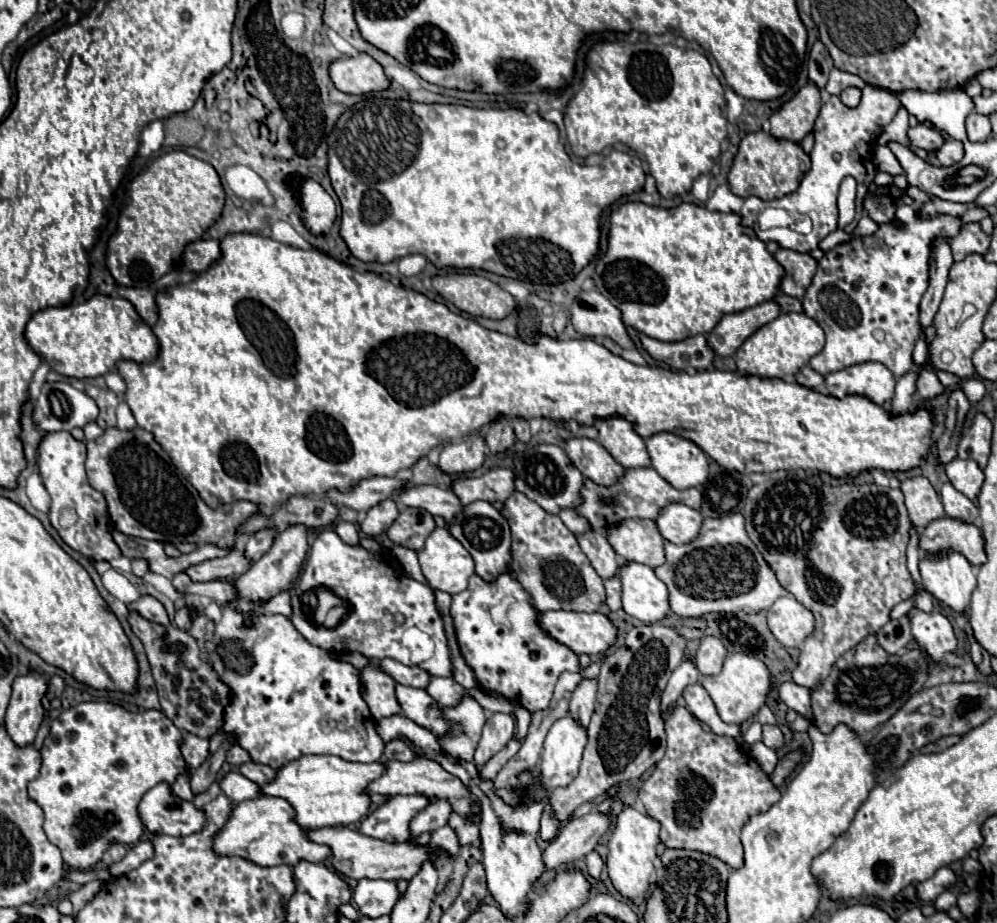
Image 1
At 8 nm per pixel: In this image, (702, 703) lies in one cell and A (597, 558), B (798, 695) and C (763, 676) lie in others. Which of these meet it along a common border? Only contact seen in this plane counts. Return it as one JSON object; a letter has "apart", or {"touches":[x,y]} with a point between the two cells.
{"A":"apart","B":"apart","C":{"touches":[715,706]}}

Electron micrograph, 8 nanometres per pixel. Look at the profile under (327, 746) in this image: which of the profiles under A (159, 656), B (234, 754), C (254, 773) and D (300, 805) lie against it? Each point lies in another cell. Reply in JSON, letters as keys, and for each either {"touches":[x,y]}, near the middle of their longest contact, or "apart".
{"A":{"touches":[223,684]},"B":{"touches":[244,749]},"C":{"touches":[263,764]},"D":{"touches":[329,754]}}

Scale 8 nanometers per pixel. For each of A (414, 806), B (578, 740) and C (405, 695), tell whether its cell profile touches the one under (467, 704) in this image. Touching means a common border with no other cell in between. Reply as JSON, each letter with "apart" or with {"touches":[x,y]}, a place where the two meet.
{"A":"apart","B":"apart","C":{"touches":[446,721]}}

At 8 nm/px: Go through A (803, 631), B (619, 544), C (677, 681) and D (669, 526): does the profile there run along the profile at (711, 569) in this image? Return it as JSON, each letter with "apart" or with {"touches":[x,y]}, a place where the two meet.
{"A":{"touches":[775,600]},"B":{"touches":[664,556]},"C":"apart","D":{"touches":[690,540]}}

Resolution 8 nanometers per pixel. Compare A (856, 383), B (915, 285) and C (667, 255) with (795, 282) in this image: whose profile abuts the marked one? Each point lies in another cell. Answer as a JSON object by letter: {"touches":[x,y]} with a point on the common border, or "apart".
{"A":"apart","B":{"touches":[811,281]},"C":{"touches":[783,270]}}

